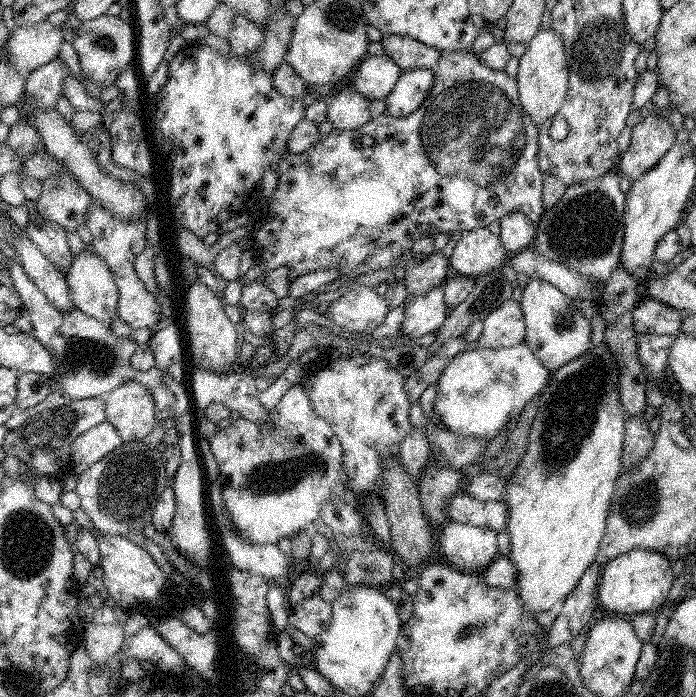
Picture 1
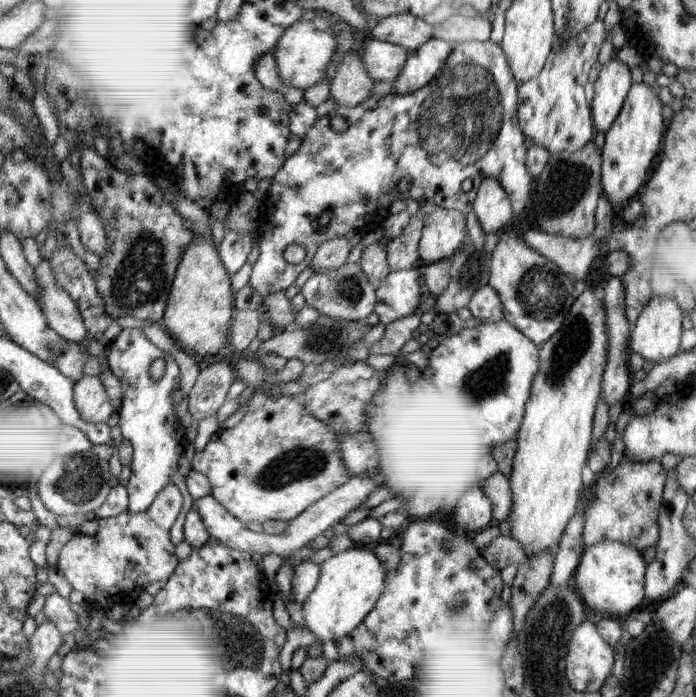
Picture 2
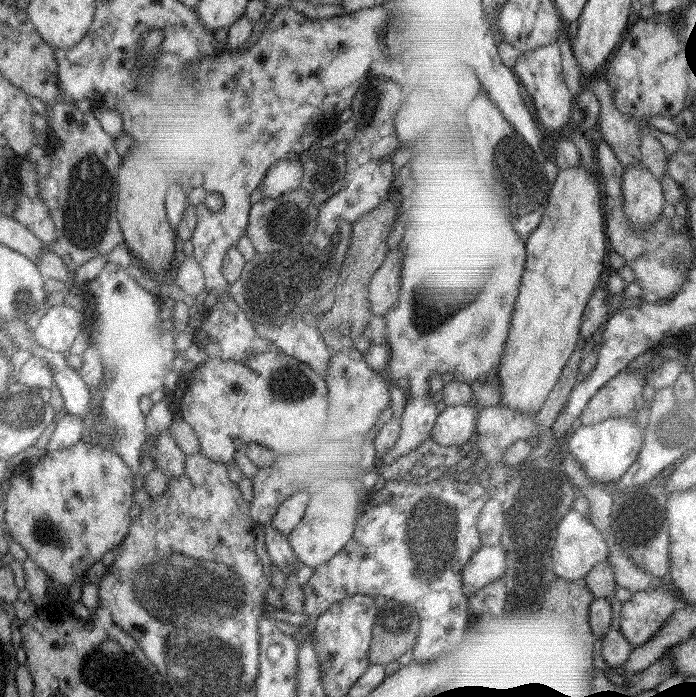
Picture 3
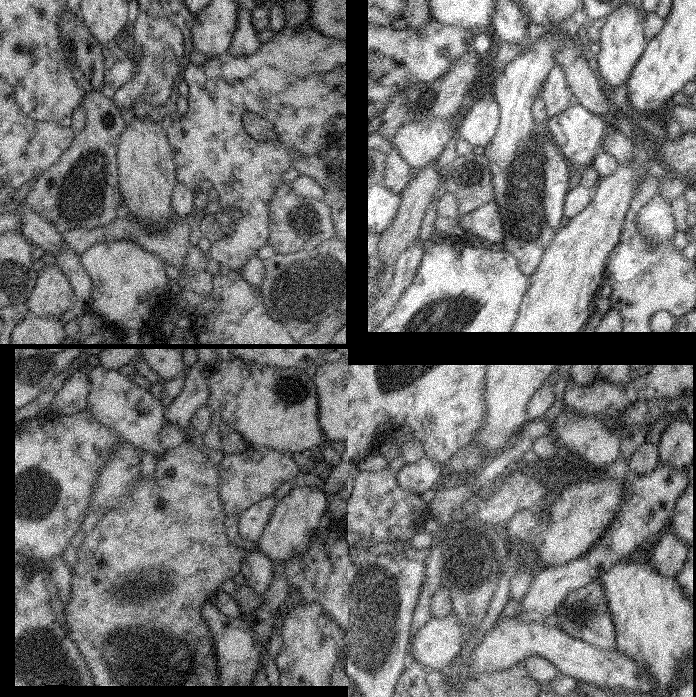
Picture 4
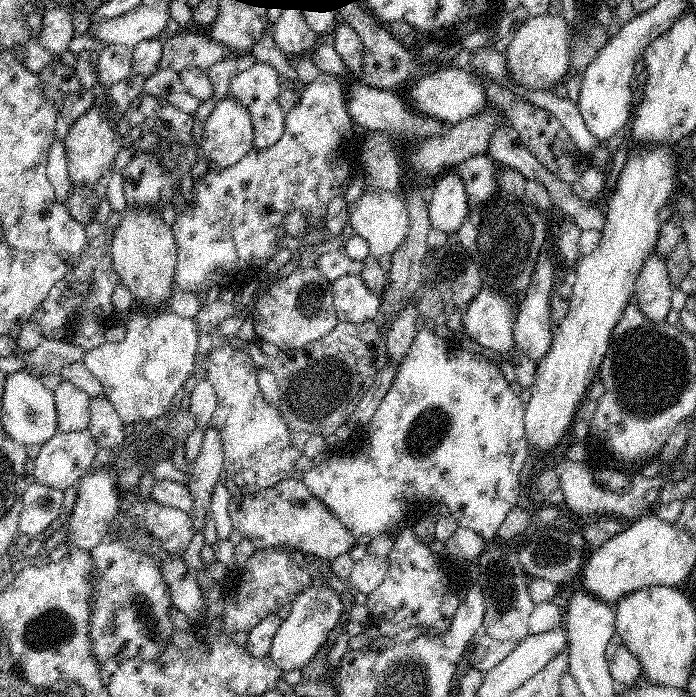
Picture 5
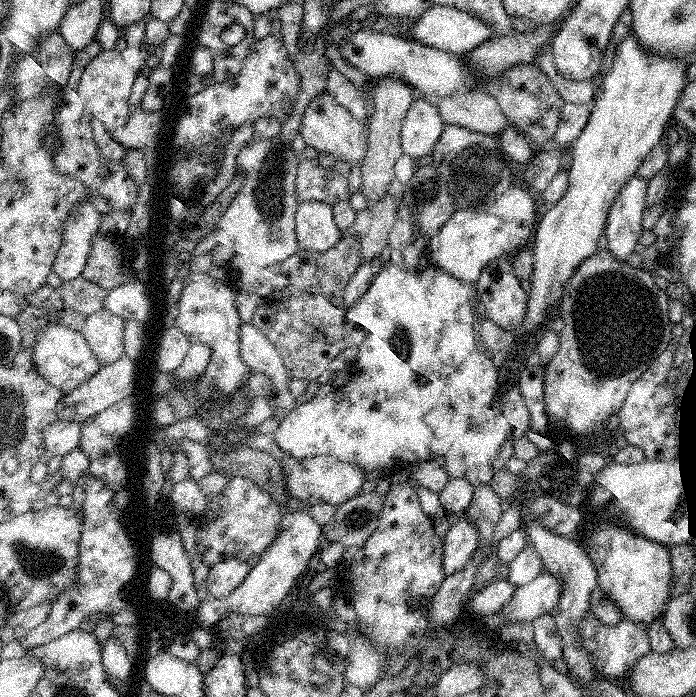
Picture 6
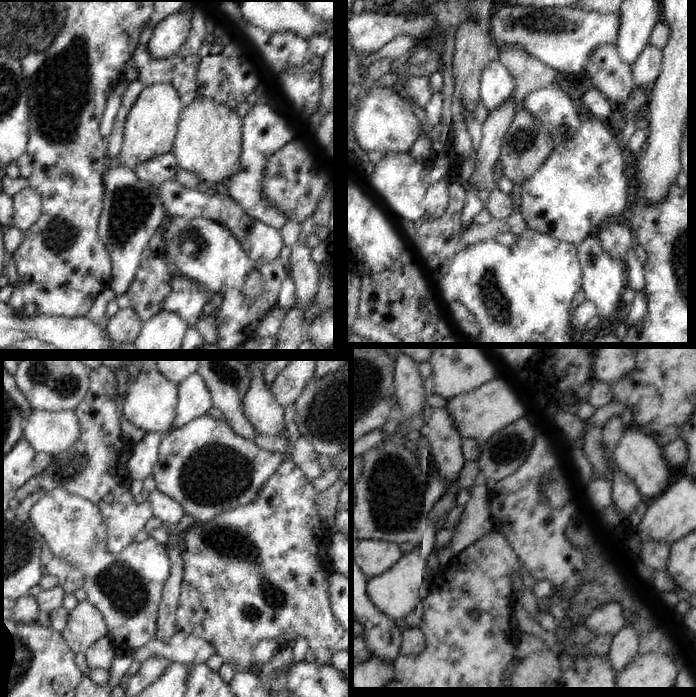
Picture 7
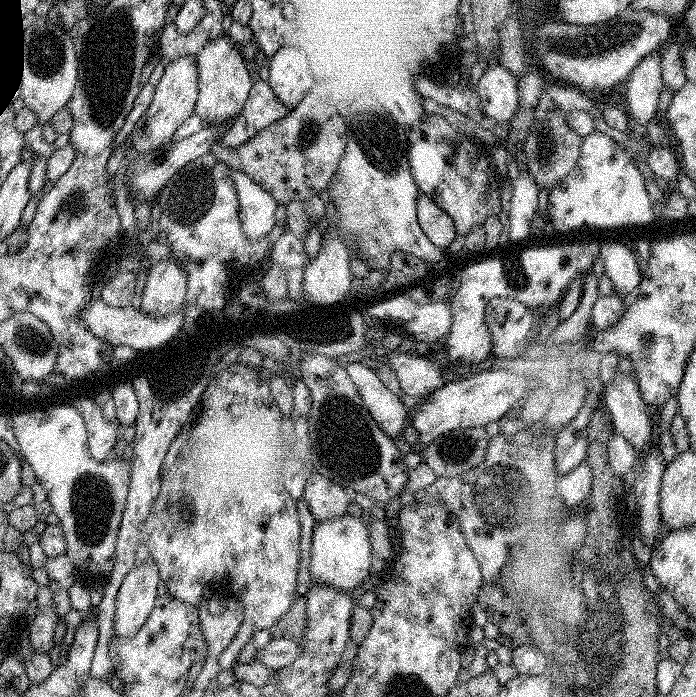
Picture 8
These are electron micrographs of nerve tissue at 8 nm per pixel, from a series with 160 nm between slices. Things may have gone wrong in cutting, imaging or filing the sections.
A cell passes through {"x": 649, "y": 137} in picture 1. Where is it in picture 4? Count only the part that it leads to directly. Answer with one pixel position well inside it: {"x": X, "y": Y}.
{"x": 621, "y": 42}

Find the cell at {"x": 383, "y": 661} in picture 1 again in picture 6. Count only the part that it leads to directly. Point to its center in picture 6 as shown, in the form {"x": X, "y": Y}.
{"x": 268, "y": 582}

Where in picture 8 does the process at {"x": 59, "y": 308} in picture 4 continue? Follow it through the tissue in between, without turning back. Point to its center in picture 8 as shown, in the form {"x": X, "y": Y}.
{"x": 166, "y": 292}

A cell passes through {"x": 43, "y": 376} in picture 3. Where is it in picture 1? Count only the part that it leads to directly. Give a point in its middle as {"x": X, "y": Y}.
{"x": 94, "y": 445}

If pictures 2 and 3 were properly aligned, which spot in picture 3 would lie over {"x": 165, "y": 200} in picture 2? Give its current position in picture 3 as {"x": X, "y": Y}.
{"x": 108, "y": 138}

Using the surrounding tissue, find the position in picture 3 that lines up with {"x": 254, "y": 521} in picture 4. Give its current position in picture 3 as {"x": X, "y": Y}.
{"x": 282, "y": 520}

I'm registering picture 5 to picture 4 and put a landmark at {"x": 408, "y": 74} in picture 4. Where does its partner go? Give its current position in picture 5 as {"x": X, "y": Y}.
{"x": 376, "y": 173}

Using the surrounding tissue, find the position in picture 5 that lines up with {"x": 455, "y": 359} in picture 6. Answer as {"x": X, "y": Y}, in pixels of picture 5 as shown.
{"x": 489, "y": 418}

